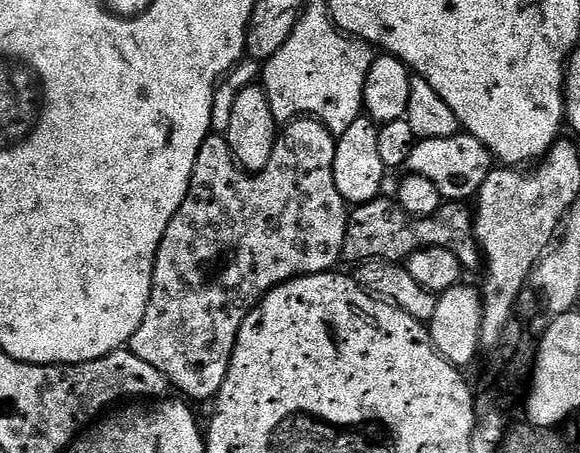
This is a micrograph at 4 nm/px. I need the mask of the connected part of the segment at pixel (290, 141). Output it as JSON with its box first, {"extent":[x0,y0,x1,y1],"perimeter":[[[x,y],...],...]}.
{"extent":[129,117,349,400],"perimeter":[[[300,117],[291,120],[278,132],[275,148],[269,157],[269,165],[265,169],[254,173],[248,173],[235,162],[235,154],[227,144],[222,134],[212,133],[201,145],[197,153],[197,161],[193,165],[193,177],[189,189],[185,193],[185,201],[177,213],[173,213],[173,221],[169,221],[169,229],[161,237],[161,245],[155,254],[155,268],[153,269],[153,285],[151,286],[151,300],[145,309],[145,317],[133,333],[129,349],[141,361],[153,365],[157,373],[166,377],[168,384],[175,387],[188,400],[208,399],[214,400],[219,394],[221,385],[229,373],[229,365],[233,357],[233,349],[237,341],[237,333],[245,321],[245,317],[267,296],[277,285],[288,283],[291,279],[297,279],[301,275],[321,275],[324,271],[338,268],[338,263],[343,259],[343,246],[345,245],[345,233],[347,232],[347,216],[349,204],[337,193],[337,181],[333,181],[333,161],[335,160],[336,136],[332,135],[324,123],[310,117]]]}

